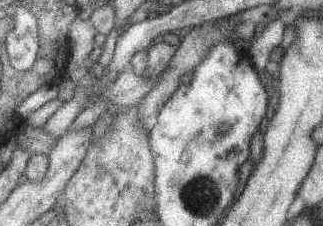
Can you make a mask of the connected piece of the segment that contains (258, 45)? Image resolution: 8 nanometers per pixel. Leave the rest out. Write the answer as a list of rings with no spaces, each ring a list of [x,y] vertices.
[[[278,16],[266,25],[262,33],[254,36],[255,40],[248,51],[255,70],[262,76],[268,73],[266,65],[275,58],[276,50],[282,45],[284,32],[289,28]]]

